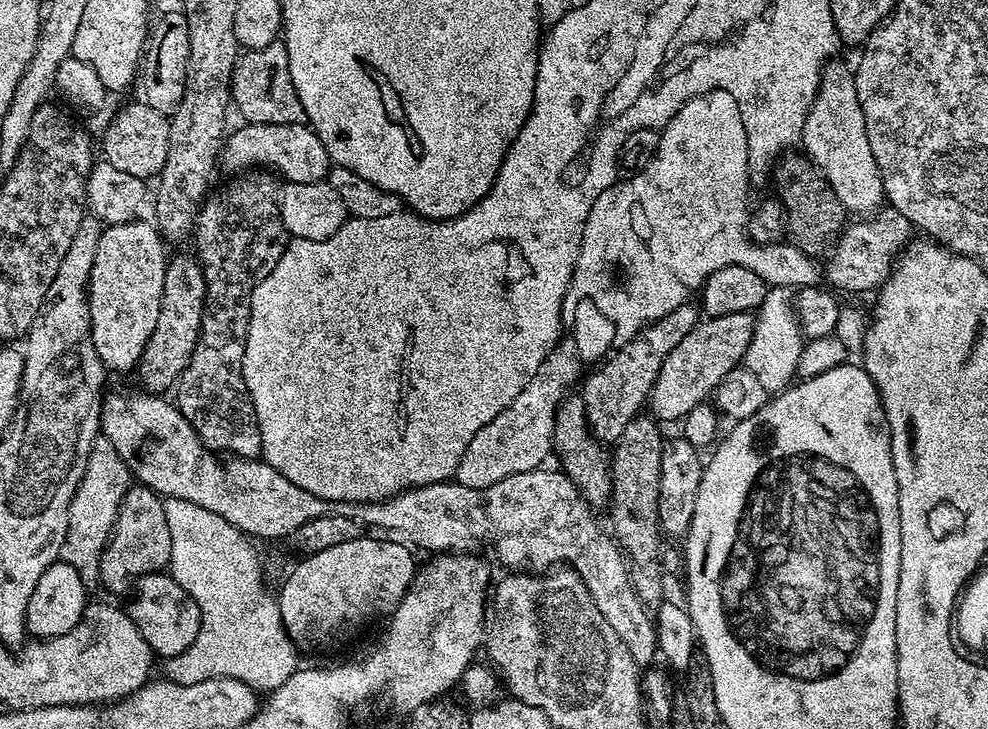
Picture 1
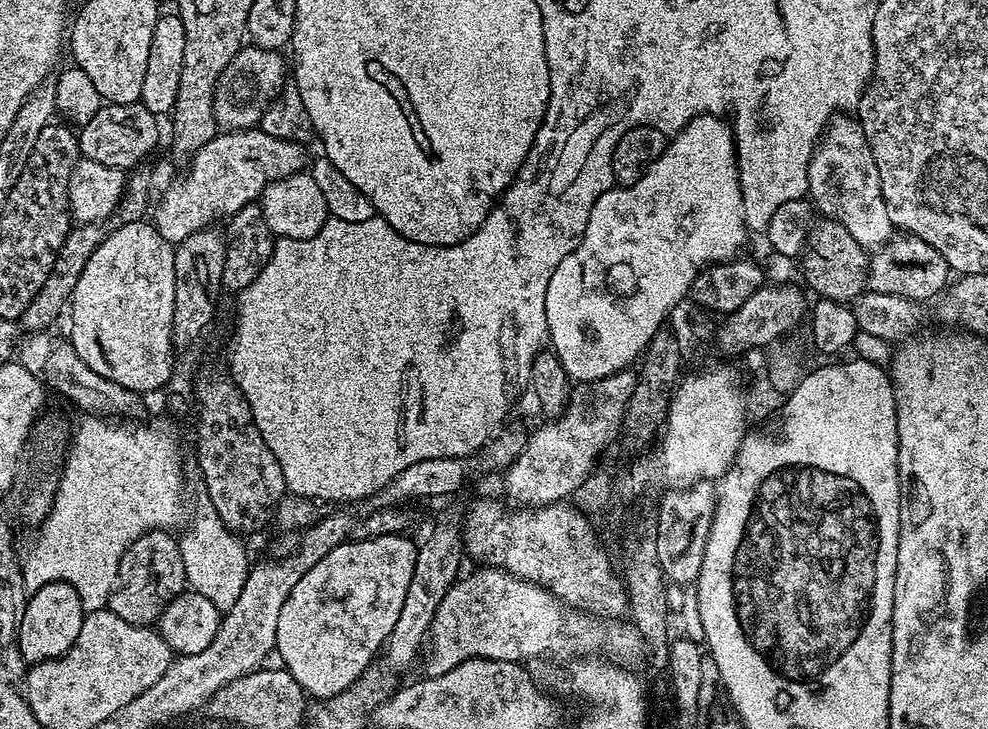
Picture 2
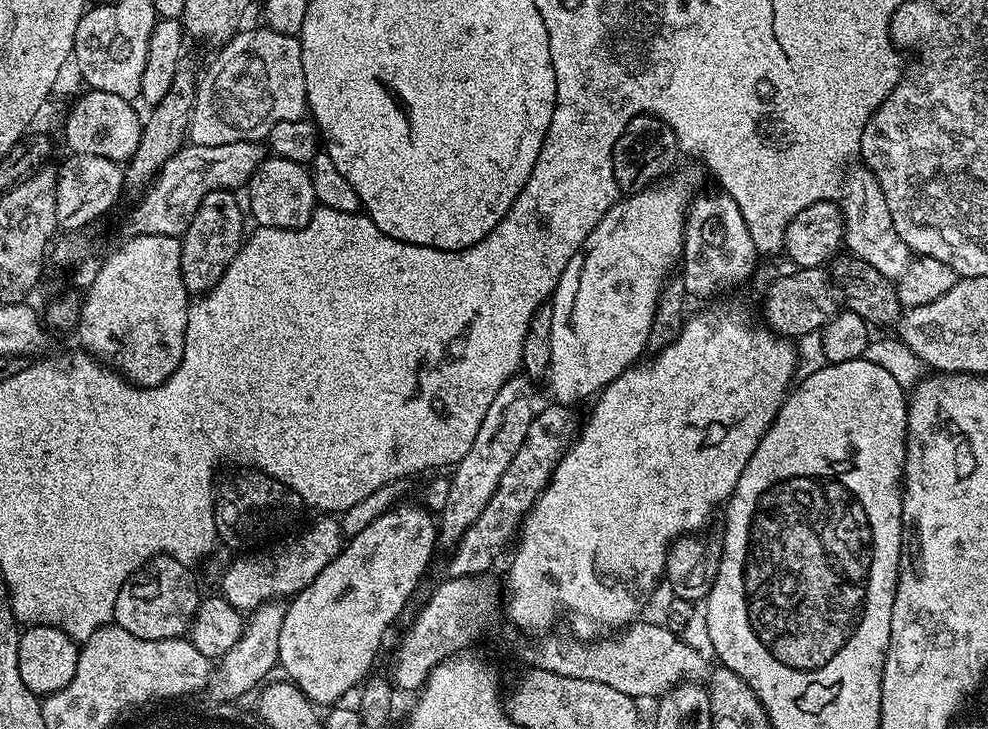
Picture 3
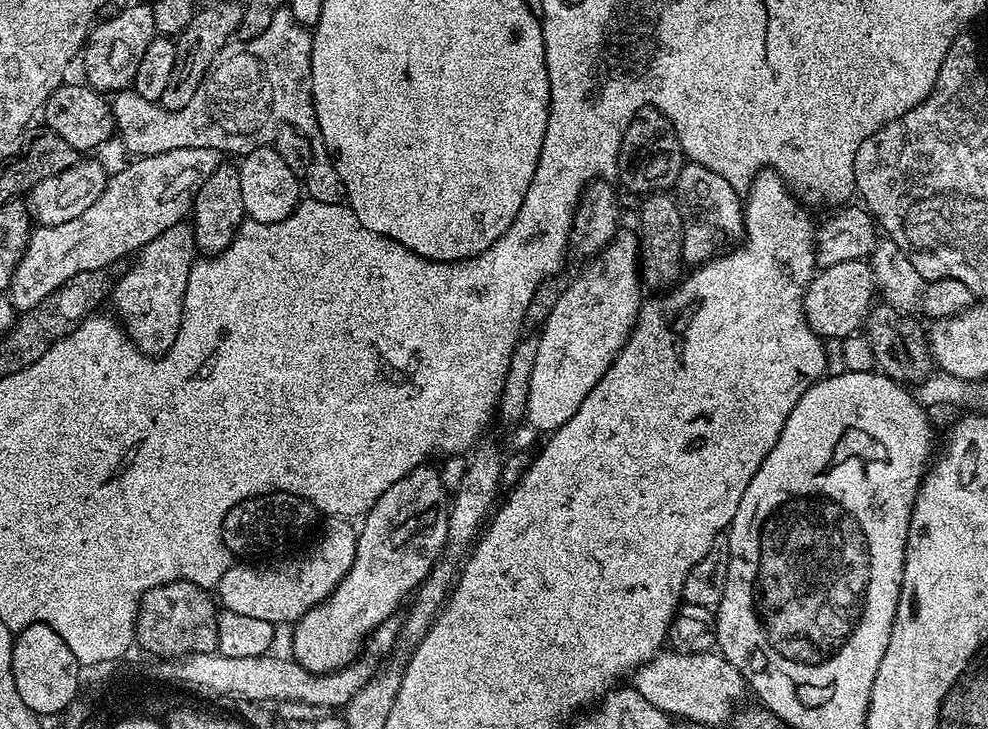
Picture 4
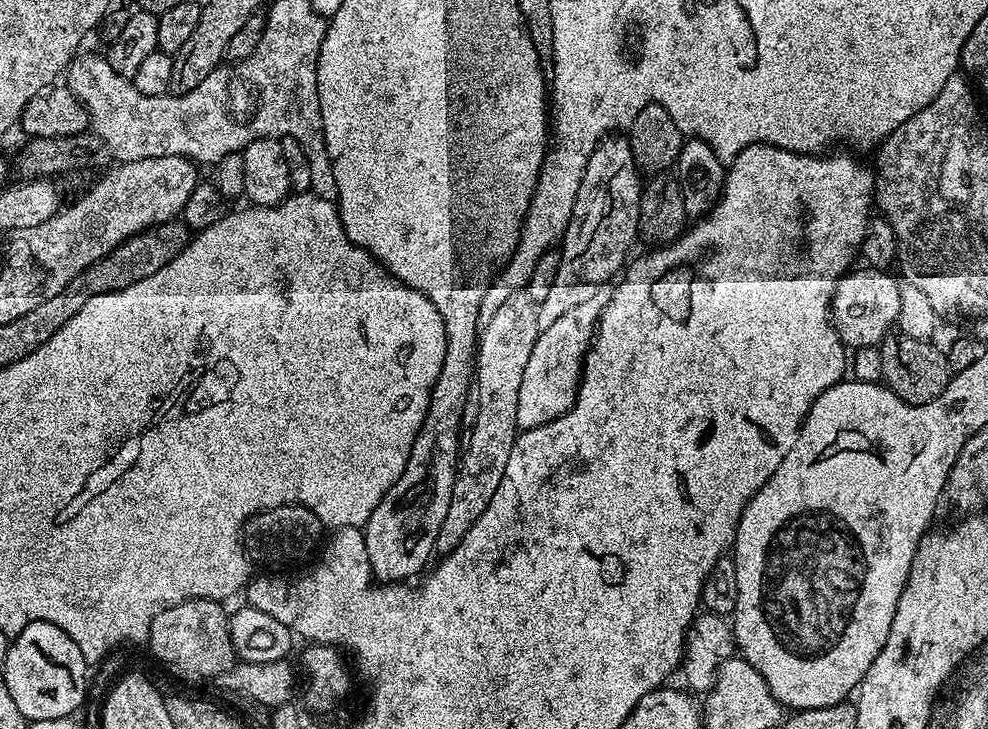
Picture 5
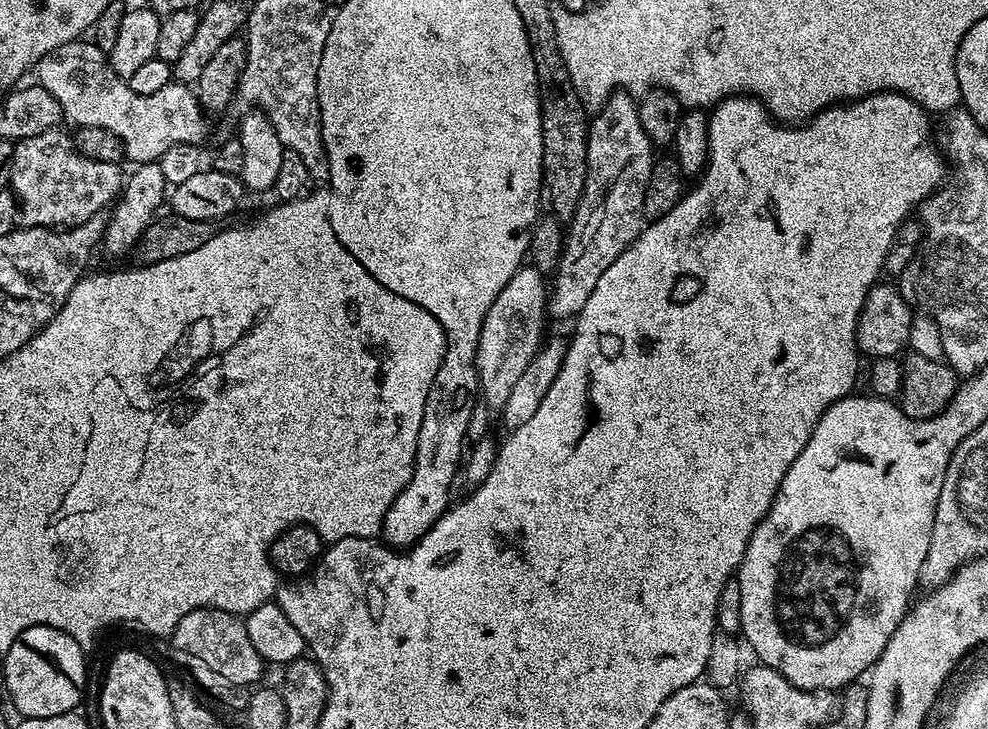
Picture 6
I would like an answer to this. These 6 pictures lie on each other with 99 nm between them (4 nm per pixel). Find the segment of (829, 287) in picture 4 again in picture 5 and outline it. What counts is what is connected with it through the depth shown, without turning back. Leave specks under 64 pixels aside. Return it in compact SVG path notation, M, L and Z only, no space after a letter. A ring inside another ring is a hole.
M858 268L845 272L832 299L832 325L848 350L880 345L884 337L896 328L900 303L901 281L895 275L888 276L892 274L878 268Z

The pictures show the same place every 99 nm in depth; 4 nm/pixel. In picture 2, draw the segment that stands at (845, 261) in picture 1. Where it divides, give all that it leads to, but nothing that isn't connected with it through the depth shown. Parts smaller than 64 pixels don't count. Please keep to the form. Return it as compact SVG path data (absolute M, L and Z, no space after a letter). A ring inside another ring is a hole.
M896 234L871 253L868 282L871 290L878 294L900 295L919 302L935 301L950 284L950 269L946 258L942 258L930 242L922 242L917 236Z

